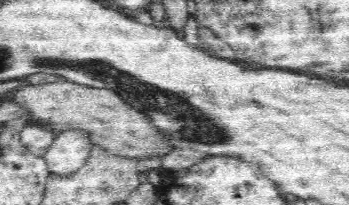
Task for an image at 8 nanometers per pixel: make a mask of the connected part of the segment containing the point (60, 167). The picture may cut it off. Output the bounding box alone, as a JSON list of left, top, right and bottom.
[46,130,94,177]

